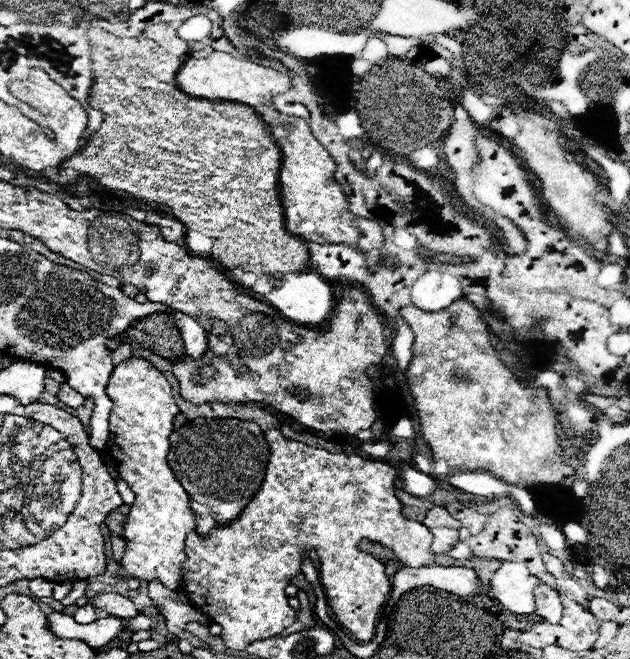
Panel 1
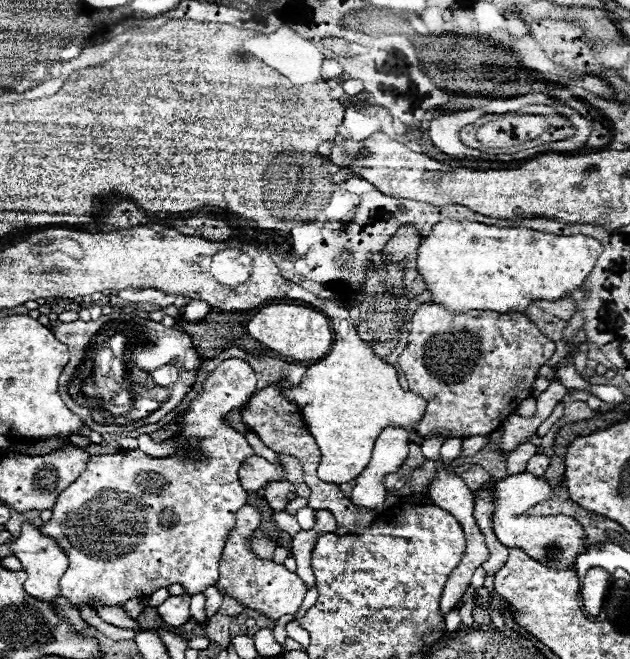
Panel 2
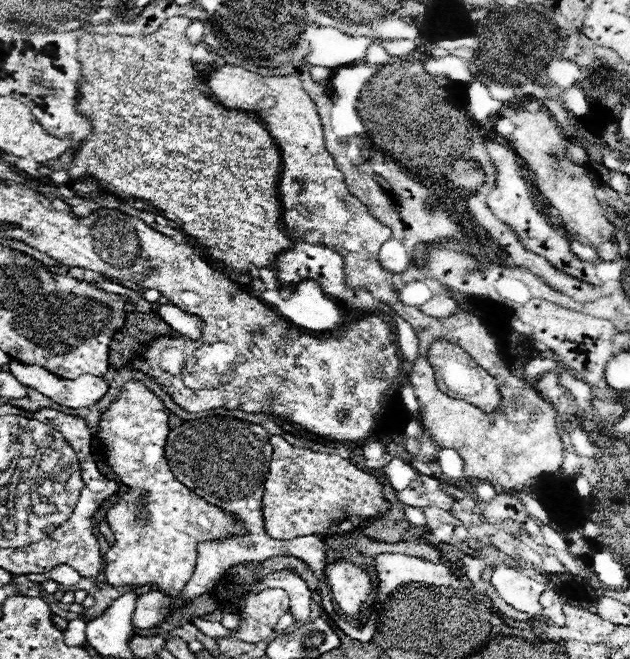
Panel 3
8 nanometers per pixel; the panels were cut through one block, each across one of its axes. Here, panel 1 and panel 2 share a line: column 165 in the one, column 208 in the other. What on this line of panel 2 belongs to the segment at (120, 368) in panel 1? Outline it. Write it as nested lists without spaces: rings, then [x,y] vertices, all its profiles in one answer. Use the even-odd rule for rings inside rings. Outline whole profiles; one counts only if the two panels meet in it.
[[[228,358],[220,362],[220,366],[204,380],[202,390],[190,402],[188,412],[182,414],[176,436],[182,438],[186,446],[192,446],[194,452],[200,452],[200,460],[188,456],[186,450],[164,458],[140,456],[140,450],[92,456],[78,480],[60,492],[52,508],[52,520],[40,530],[46,536],[62,538],[62,548],[70,558],[70,566],[60,580],[60,588],[72,606],[82,602],[92,606],[92,598],[104,600],[104,604],[126,604],[132,598],[146,598],[158,588],[172,584],[182,584],[186,594],[194,596],[216,584],[218,562],[228,532],[236,524],[236,512],[248,504],[248,492],[238,482],[238,468],[246,456],[254,454],[246,438],[224,422],[224,416],[232,408],[246,406],[254,394],[256,374],[246,360]]]

